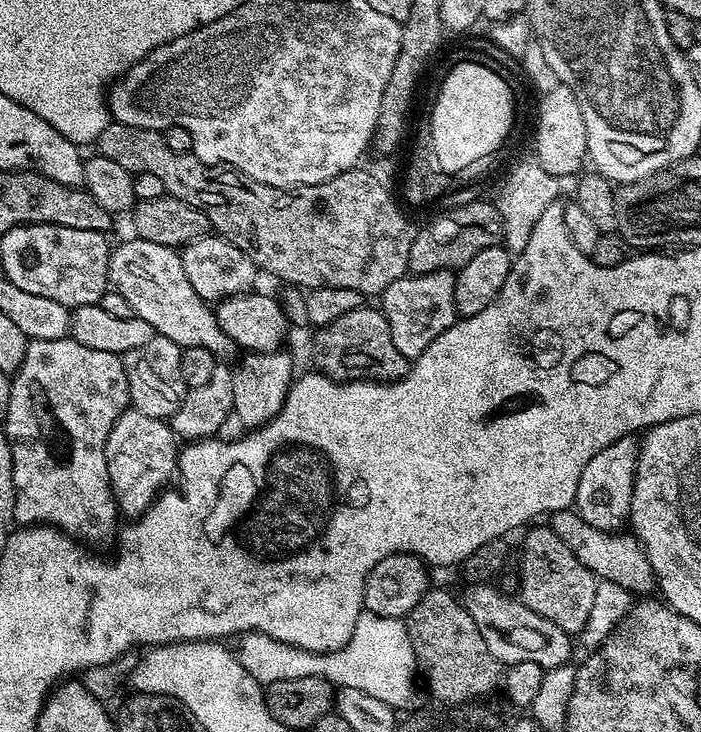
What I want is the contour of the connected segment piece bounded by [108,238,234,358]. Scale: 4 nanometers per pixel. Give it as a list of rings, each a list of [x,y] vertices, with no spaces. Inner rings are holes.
[[[131,238],[125,244],[111,249],[108,258],[108,283],[111,291],[126,298],[133,307],[133,314],[150,322],[153,333],[170,338],[182,348],[205,348],[216,353],[217,357],[228,358],[234,352],[234,345],[226,334],[222,334],[222,326],[218,326],[215,311],[209,301],[204,300],[190,286],[190,278],[186,278],[186,270],[182,270],[180,252],[174,248],[158,246],[158,242],[146,242],[139,238]]]

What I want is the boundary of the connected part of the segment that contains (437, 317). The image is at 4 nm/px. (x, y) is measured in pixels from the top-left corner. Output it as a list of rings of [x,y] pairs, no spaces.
[[[438,270],[421,276],[405,274],[402,278],[390,282],[390,286],[386,286],[386,290],[379,297],[378,304],[390,328],[390,338],[394,340],[394,346],[398,346],[399,352],[408,361],[411,362],[420,357],[426,350],[426,346],[430,346],[430,342],[434,342],[434,338],[438,338],[438,334],[450,330],[450,326],[456,323],[458,313],[454,302],[455,285],[456,272],[452,270]]]

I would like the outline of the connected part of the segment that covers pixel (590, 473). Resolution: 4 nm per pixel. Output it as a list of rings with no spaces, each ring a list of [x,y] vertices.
[[[623,436],[618,442],[606,446],[606,450],[594,454],[590,462],[586,462],[586,470],[582,470],[582,478],[578,478],[574,507],[578,515],[590,526],[610,533],[625,527],[632,510],[637,451],[637,441],[632,436]]]

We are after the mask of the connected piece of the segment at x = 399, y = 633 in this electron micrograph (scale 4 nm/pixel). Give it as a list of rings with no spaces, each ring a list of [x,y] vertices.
[[[361,615],[360,623],[350,634],[349,653],[344,673],[348,688],[362,690],[362,694],[391,697],[391,692],[412,692],[418,684],[418,669],[414,646],[410,646],[408,625],[403,619],[382,618],[378,615]]]

